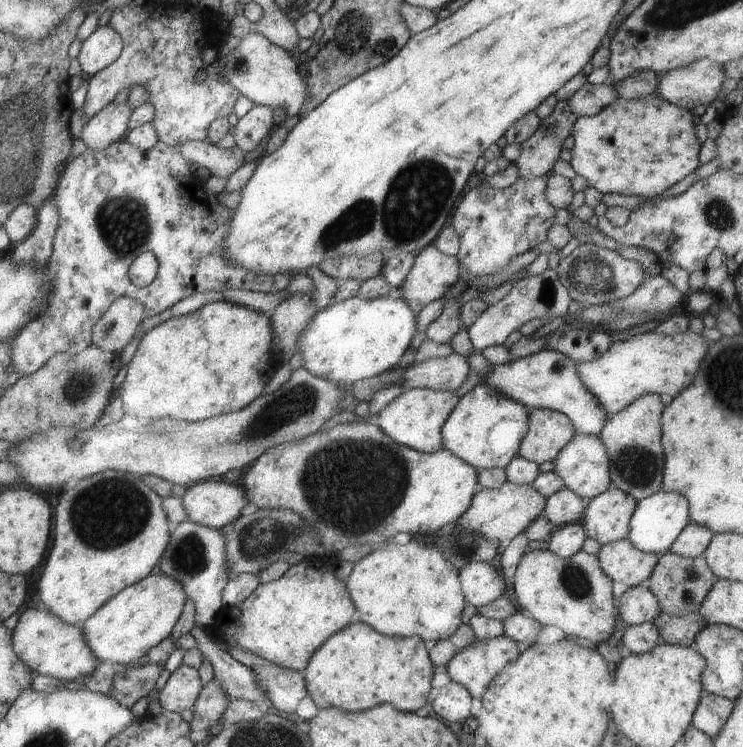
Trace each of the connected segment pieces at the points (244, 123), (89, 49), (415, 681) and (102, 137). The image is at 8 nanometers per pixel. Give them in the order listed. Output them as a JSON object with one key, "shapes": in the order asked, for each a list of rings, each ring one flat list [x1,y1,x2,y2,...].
{"shapes":[[[254,105,245,116,238,119,234,138,236,146,243,153,254,150,262,138,274,130,273,111,266,105]],[[110,25,97,28,82,42,79,63,85,77,90,77,112,64,123,51,123,40]],[[359,621,328,637,306,666,307,689,318,709,342,708,360,712,390,702,402,712,416,712,428,705,435,664,420,636,393,637,380,634]],[[127,102,107,104,89,118,80,137,92,150,106,150,110,144,126,138,133,110]]]}

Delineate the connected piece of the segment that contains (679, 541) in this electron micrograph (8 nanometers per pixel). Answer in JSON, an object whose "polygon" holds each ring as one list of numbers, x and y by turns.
{"polygon":[[690,520,672,543,670,551,683,557,702,556,714,535,707,526]]}

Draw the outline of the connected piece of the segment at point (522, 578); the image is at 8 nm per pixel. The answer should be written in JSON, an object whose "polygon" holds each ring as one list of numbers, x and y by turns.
{"polygon":[[550,549,531,550,522,555,512,578,518,608,534,617,541,625,558,626,567,638,578,636,594,644,610,638,618,614,618,587,608,578,596,555,579,550,568,558,554,554]]}

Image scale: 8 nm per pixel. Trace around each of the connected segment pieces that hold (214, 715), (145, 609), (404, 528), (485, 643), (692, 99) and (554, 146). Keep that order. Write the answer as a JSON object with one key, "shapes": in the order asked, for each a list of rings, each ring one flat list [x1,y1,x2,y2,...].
{"shapes":[[[213,678,203,687,192,710,192,720,188,723,192,731,209,729,214,722,218,722,227,709,228,704,224,691,219,682]],[[150,573,140,582,121,590,90,618,78,625,84,633,86,644,100,662,126,665,148,654,151,648,160,645,162,640,170,638,187,597,184,587,177,580,164,573,161,575]],[[355,421,353,423,338,423,336,426,316,431,303,439,298,439,295,443,287,442,278,446,269,448,264,451,252,464,250,464,243,473,242,487,249,502,256,504,258,508,263,509,284,509,286,511,294,511,306,523,313,526,318,532,319,542,326,544,326,550,334,550,340,552,340,548,346,546,354,546,354,544,383,544,392,538,398,532,408,532,412,536,416,534,430,534,438,528,443,528,448,523,456,523,458,517,468,510,469,504,472,502,473,496,483,489,478,480,478,471,476,467,464,462,458,458,453,452,442,447,438,452,423,453,412,447,398,444,392,440,379,426,368,421]],[[504,634,488,640,477,639,456,652,448,661,447,669,452,681,463,684,474,698,481,699,488,684,500,674,506,664,512,664,518,659,520,653,518,643]],[[710,59,697,60,660,76,656,93,689,111,700,104,707,107,716,100,722,82,727,78,723,66]],[[567,101,556,103,552,114,541,120,540,128,521,144,522,152,515,162,520,177,529,179,548,176,560,158,564,140,573,134,577,118]]]}

